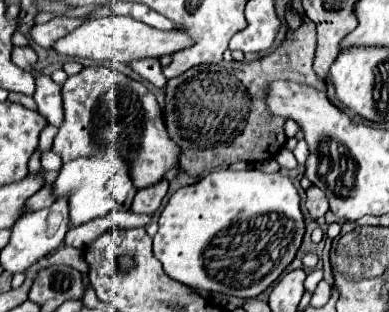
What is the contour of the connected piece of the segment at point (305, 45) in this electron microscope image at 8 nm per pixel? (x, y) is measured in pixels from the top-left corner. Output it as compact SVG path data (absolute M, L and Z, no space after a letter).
M303 18L303 26L295 30L289 38L283 40L283 44L269 56L261 60L253 60L249 64L245 62L221 62L215 66L199 66L191 68L185 74L171 78L167 82L165 90L165 126L169 132L169 138L177 142L181 148L179 154L179 166L189 174L189 176L201 176L203 172L211 172L219 166L229 166L233 162L245 160L245 162L259 162L273 158L285 144L285 134L283 134L283 124L285 120L281 118L271 118L267 114L265 106L265 88L273 80L289 80L289 82L299 82L313 86L317 90L325 90L325 82L315 74L313 70L313 58L315 58L315 24Z

